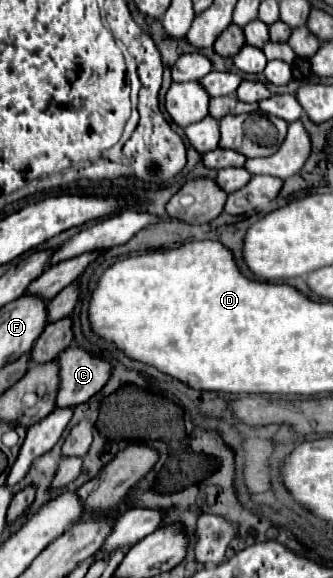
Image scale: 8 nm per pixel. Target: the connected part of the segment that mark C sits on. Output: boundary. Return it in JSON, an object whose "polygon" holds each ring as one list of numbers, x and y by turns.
{"polygon":[[69,346,59,354,61,362,61,392,57,394,59,408,77,406,95,396,111,378,113,366,107,360,87,352,81,346]]}

